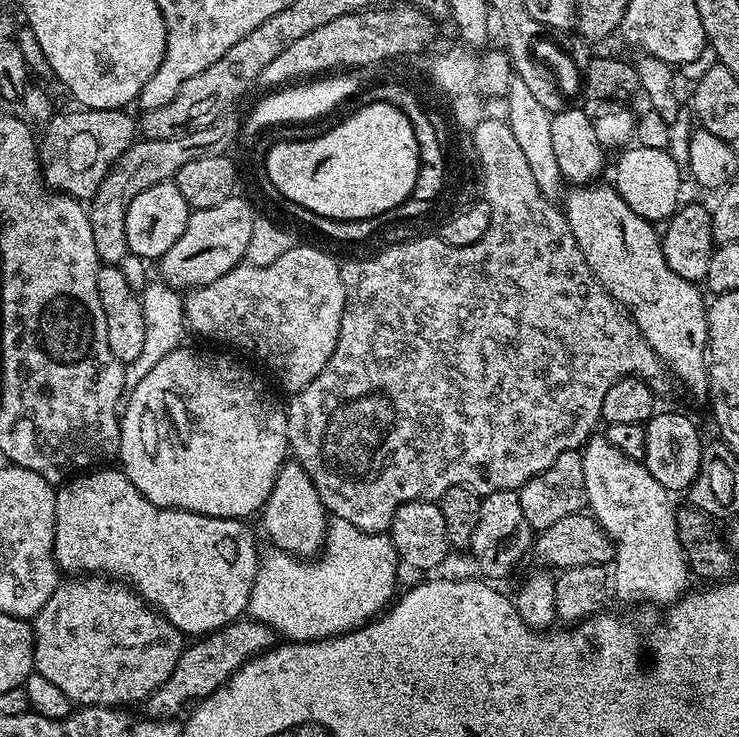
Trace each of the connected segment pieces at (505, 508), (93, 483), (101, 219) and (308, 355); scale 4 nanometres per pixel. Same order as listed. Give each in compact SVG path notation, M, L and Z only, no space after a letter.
M519 491L490 492L481 499L478 510L478 527L474 530L474 538L470 549L476 555L476 564L485 572L489 581L497 582L508 576L520 564L524 555L529 555L534 544L534 530L530 522L526 522L526 514L522 514L522 502Z
M104 466L99 470L89 470L83 474L77 474L70 480L56 488L56 529L54 530L54 542L56 543L56 562L64 574L103 574L109 578L123 580L132 585L139 592L143 600L148 601L157 612L172 623L180 632L188 638L199 638L208 635L209 632L217 632L222 626L234 623L241 619L248 611L250 602L250 590L254 586L256 566L258 563L258 547L256 548L256 536L252 528L243 519L231 520L230 518L214 518L206 514L194 514L181 508L160 508L154 502L150 502L130 482L130 478L116 466Z
M225 114L220 117L219 120L215 120L210 126L206 126L202 130L194 130L193 132L187 132L182 134L178 138L158 138L157 140L145 140L143 138L137 139L135 144L131 144L124 153L118 157L112 164L112 169L106 174L106 178L102 182L102 186L98 186L98 190L92 195L90 203L87 205L88 217L90 218L90 230L94 234L94 250L98 250L98 258L100 259L101 265L104 266L120 266L125 262L124 259L129 259L130 253L128 251L128 243L126 242L126 210L130 206L130 202L134 202L134 198L138 198L138 194L142 194L142 190L150 190L150 186L155 184L160 184L164 180L172 180L175 177L178 170L182 170L182 166L186 166L186 162L194 162L194 158L199 156L207 156L209 154L215 153L217 150L223 149L220 148L223 146L227 140L232 140L235 136L238 136L238 133L241 131L241 121L239 119L235 120L232 117L232 114Z
M300 242L270 265L244 262L231 268L222 278L191 289L184 296L184 323L208 340L217 340L240 352L249 352L280 379L288 394L295 394L314 382L314 378L322 374L326 362L330 362L330 354L334 354L338 330L342 326L345 302L346 290L338 260L320 248L311 248Z

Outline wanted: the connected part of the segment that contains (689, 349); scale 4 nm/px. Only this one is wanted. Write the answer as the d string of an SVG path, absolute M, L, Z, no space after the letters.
M586 183L579 186L572 186L567 189L566 195L562 200L562 211L568 218L568 225L570 230L574 234L574 238L578 242L578 246L582 250L584 255L584 261L590 266L590 270L598 278L598 282L602 282L602 286L611 294L611 296L617 300L621 306L624 307L627 312L634 318L634 322L638 326L638 330L642 330L642 334L646 338L646 342L650 342L650 346L654 350L654 354L658 354L658 358L664 363L665 368L673 377L676 376L680 379L680 384L689 392L692 396L701 396L701 398L707 397L708 394L708 362L706 359L706 353L708 350L708 309L706 307L706 299L704 300L705 293L699 292L697 285L691 280L686 278L678 278L678 274L674 274L674 270L670 270L670 266L666 266L666 258L662 254L662 246L660 245L661 233L657 231L654 224L646 218L639 217L638 214L631 209L630 206L623 201L623 198L616 192L615 187L611 183L600 184Z

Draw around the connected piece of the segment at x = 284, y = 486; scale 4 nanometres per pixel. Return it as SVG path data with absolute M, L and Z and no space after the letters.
M285 462L280 467L276 485L263 506L263 516L264 528L272 539L269 541L275 542L285 552L301 558L312 558L323 549L330 514L324 509L322 498L318 498L318 490L314 482L310 482L310 474L306 474L300 464Z

